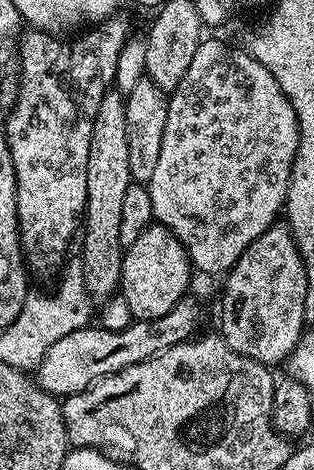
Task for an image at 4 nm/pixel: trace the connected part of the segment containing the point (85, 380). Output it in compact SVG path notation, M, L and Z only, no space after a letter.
M185 295L173 308L156 321L132 320L125 331L109 331L102 327L84 327L57 339L45 351L37 366L37 384L57 398L71 397L94 381L113 375L133 363L141 363L156 357L164 349L171 349L192 336L191 324L199 313L199 301L192 295Z

